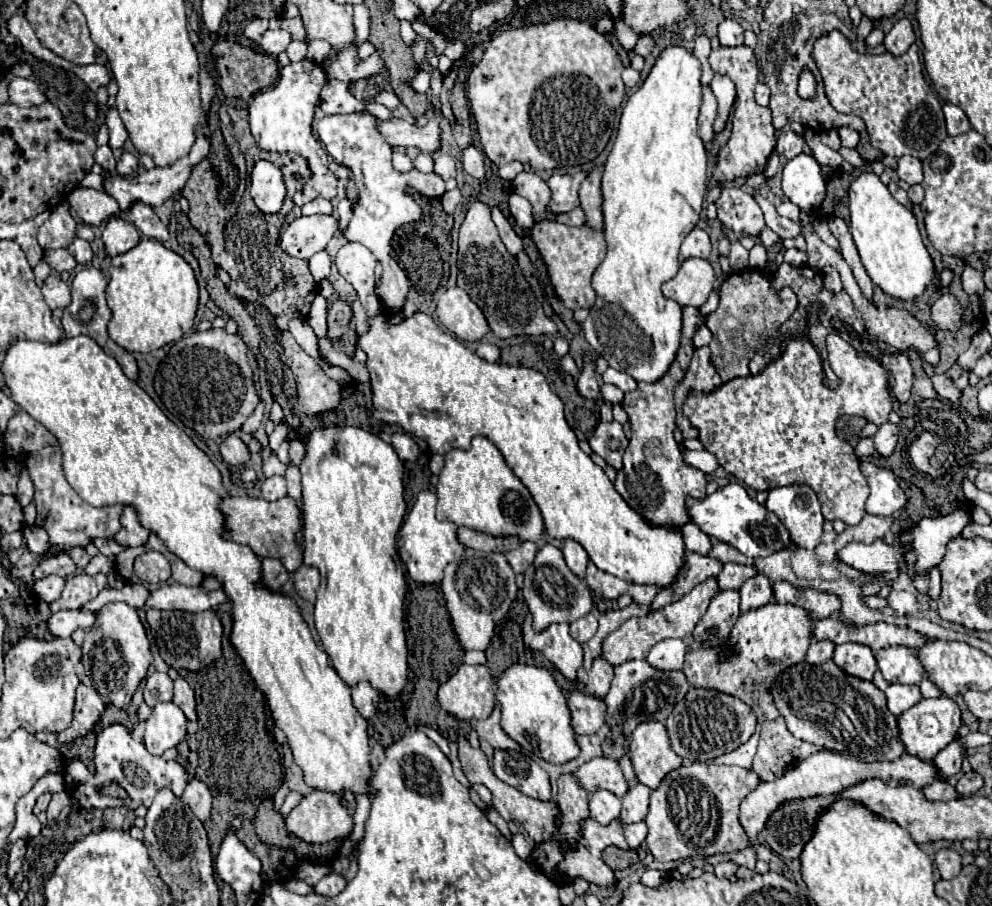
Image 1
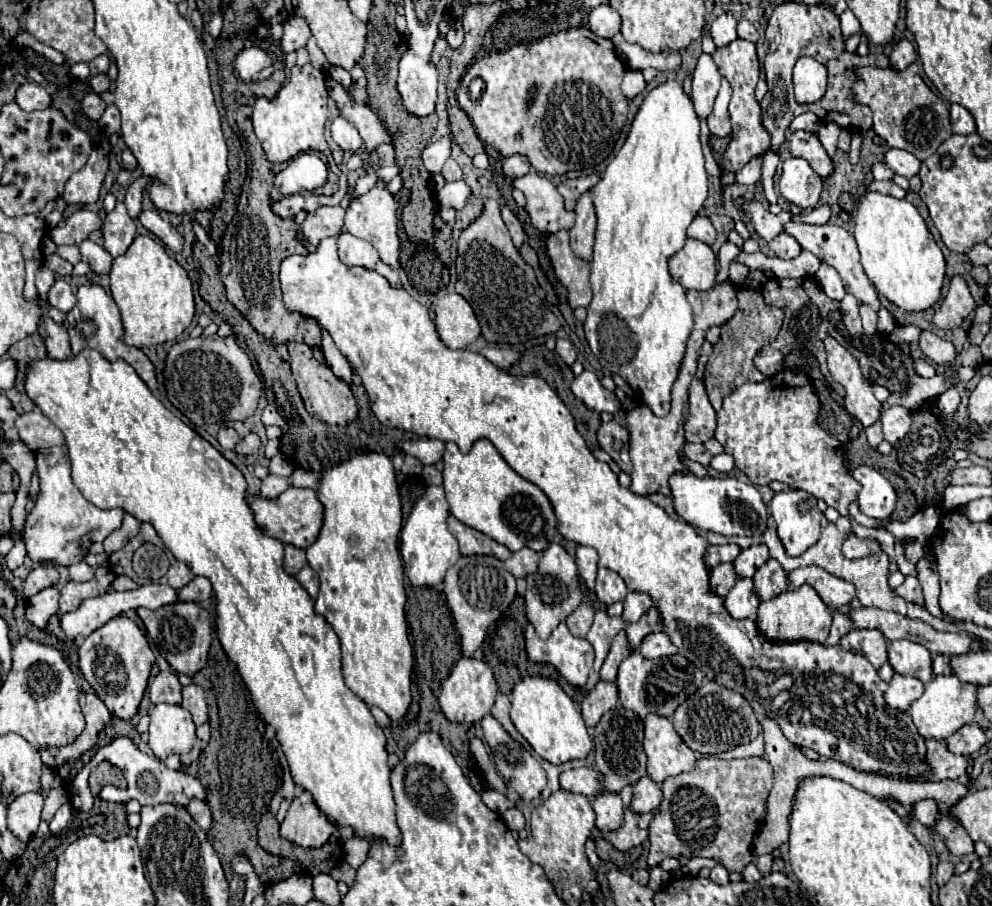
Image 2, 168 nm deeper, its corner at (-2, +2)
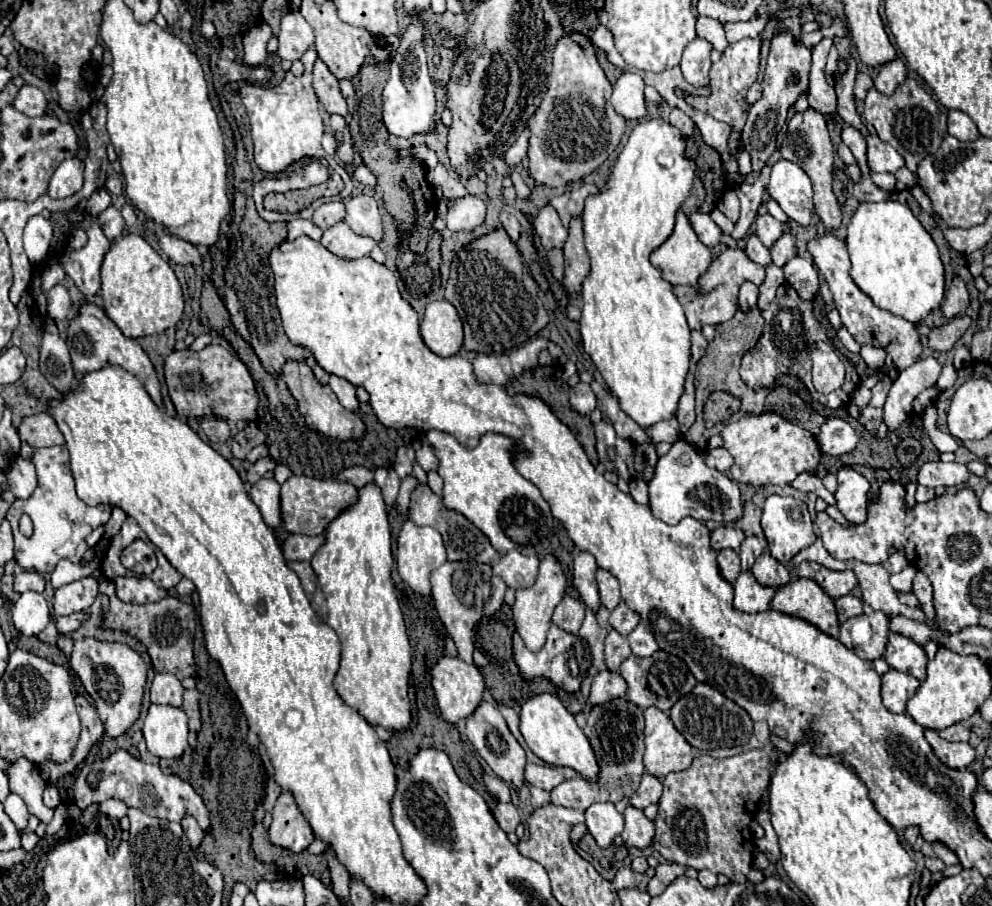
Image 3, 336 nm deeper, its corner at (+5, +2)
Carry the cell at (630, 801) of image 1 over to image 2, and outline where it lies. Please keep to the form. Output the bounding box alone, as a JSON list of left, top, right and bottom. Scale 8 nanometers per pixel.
[631,776,663,814]

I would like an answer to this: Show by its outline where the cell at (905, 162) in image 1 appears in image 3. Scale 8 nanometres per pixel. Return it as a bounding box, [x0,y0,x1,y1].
[864,136,904,174]

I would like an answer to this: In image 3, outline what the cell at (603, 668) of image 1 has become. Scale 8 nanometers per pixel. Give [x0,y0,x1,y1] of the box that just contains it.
[604,630,630,672]

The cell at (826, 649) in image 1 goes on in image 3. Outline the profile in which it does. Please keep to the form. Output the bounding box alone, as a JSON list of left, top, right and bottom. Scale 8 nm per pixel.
[836,596,862,624]

